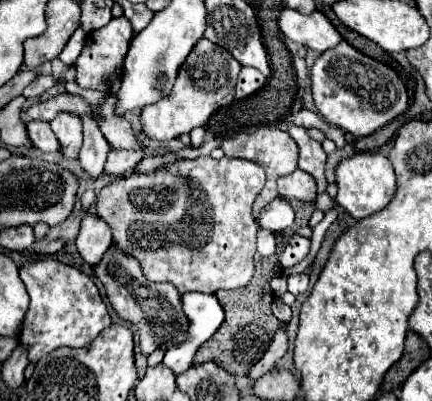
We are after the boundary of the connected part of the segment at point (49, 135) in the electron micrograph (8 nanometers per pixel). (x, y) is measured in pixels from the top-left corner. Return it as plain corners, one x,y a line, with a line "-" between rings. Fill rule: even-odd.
27,122
27,134
31,144
41,150
41,152
57,152
59,150
59,142
51,130
51,126
47,122

